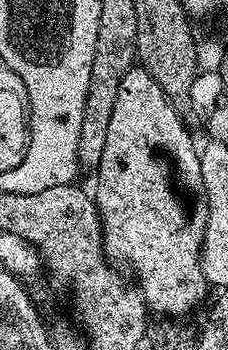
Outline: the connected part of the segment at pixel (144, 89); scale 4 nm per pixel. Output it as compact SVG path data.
M134 66L127 70L127 74L123 74L123 78L119 82L119 94L115 98L115 110L111 110L111 123L107 126L107 142L103 142L103 158L99 158L99 166L95 169L95 176L97 176L97 192L95 191L95 199L97 202L97 212L101 215L101 240L105 244L105 254L110 261L118 262L122 260L123 263L129 264L129 268L133 271L132 279L135 281L136 287L141 290L141 297L145 299L145 307L150 313L156 314L161 318L185 318L188 317L188 312L193 312L201 303L206 303L207 297L211 292L211 285L203 278L203 270L201 269L201 247L203 246L203 234L205 233L205 201L201 191L201 157L199 155L198 145L193 145L193 140L189 137L189 132L185 129L185 124L181 121L181 116L176 112L174 101L166 96L165 91L159 86L159 82L155 82L155 78L151 78L151 74L147 74L147 70L140 66Z

